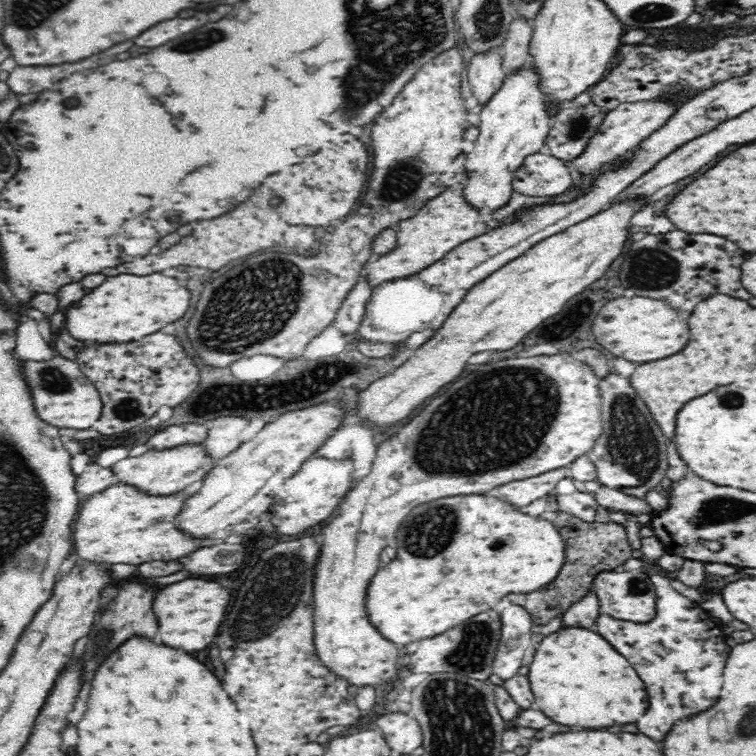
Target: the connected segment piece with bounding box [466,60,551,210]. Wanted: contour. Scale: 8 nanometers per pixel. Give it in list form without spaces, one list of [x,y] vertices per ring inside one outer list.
[[[532,60],[519,69],[506,73],[501,87],[496,90],[494,96],[487,100],[487,103],[483,104],[479,118],[480,136],[475,142],[473,152],[470,152],[468,158],[466,158],[466,168],[473,170],[469,172],[478,172],[482,180],[468,180],[466,199],[478,210],[484,208],[484,206],[495,209],[504,206],[510,200],[514,192],[512,187],[514,171],[528,156],[540,153],[540,149],[546,144],[551,130],[550,103],[547,100],[546,93],[540,89],[538,69],[534,67]]]

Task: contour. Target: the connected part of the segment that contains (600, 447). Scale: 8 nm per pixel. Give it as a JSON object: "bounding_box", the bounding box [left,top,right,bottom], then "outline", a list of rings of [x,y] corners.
{"bounding_box":[587,373,668,499],"outline":[[[606,373],[599,379],[603,429],[587,452],[588,458],[596,465],[598,480],[603,486],[644,499],[646,491],[662,482],[661,478],[668,468],[667,438],[629,378],[618,373]]]}

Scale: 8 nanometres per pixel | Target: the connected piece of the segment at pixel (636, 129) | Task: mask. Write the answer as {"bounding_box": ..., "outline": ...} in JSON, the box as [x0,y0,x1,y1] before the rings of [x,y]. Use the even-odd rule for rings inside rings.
{"bounding_box":[565,100,676,178],"outline":[[[644,100],[634,103],[622,103],[614,110],[604,115],[603,122],[600,124],[595,134],[590,136],[590,142],[586,144],[586,149],[582,155],[574,160],[566,161],[565,164],[579,172],[584,178],[595,176],[606,166],[610,166],[616,160],[623,158],[628,152],[632,152],[642,140],[646,140],[658,128],[670,120],[674,114],[674,103],[676,100]]]}

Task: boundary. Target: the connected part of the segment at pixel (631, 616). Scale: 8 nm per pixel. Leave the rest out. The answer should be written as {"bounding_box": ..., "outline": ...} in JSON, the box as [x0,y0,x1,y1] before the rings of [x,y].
{"bounding_box":[593,568,656,623],"outline":[[[602,568],[593,580],[593,593],[599,601],[599,611],[618,620],[646,623],[656,613],[655,586],[652,579],[641,569],[614,571]]]}

